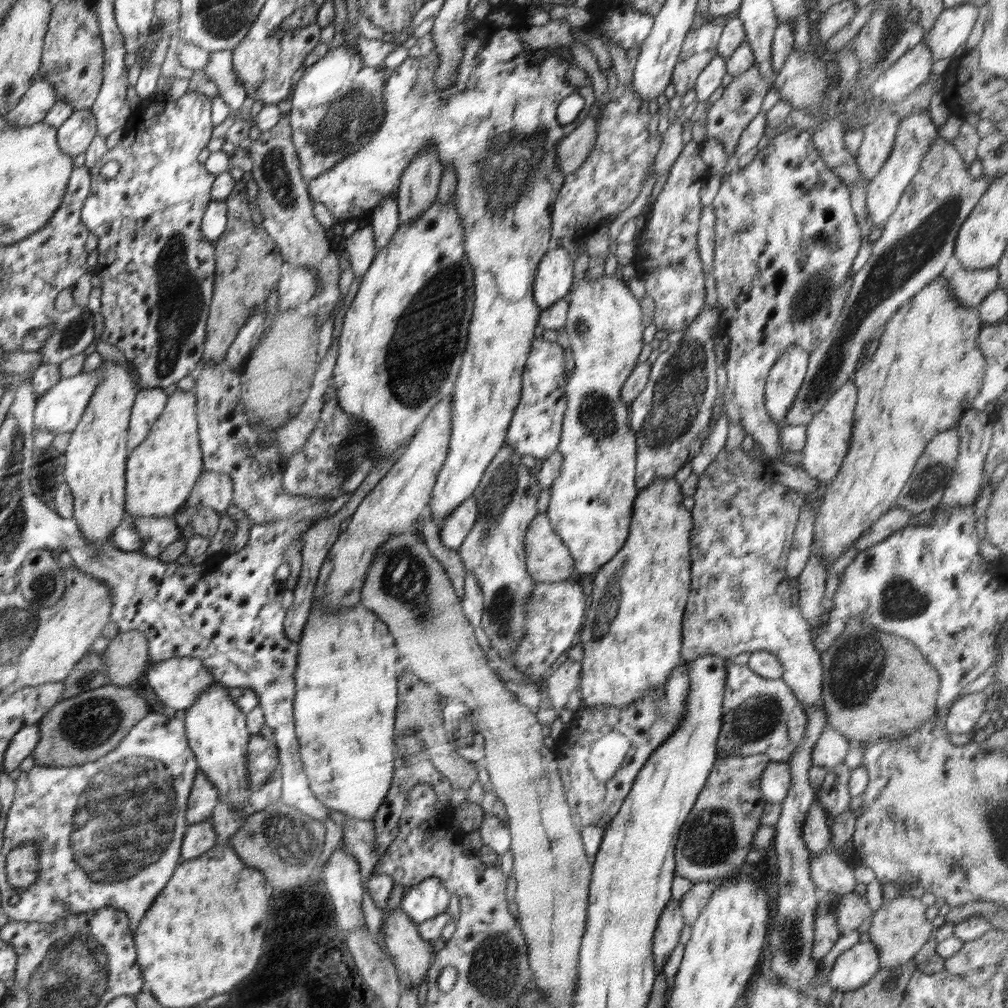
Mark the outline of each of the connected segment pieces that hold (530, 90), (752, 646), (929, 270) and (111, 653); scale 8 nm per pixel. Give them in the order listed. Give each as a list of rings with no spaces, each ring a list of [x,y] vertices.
[[[492,3],[490,6],[490,10],[486,17],[479,22],[478,26],[476,26],[473,29],[468,30],[469,34],[467,37],[467,46],[465,47],[464,52],[464,59],[461,63],[461,68],[459,69],[459,78],[455,81],[455,84],[450,86],[448,90],[440,90],[440,88],[436,88],[436,85],[433,84],[433,75],[435,72],[435,69],[438,65],[438,58],[436,55],[435,50],[428,56],[425,56],[425,58],[422,59],[410,59],[408,58],[403,64],[400,64],[400,67],[396,70],[394,70],[394,73],[392,75],[389,75],[386,77],[386,82],[384,85],[384,91],[382,91],[382,101],[383,101],[383,119],[382,123],[380,123],[380,127],[376,128],[376,133],[372,135],[372,139],[368,141],[368,143],[364,143],[364,145],[360,146],[360,149],[358,151],[354,151],[354,153],[348,155],[348,157],[344,157],[344,159],[338,161],[338,164],[334,166],[334,168],[330,168],[329,170],[326,170],[324,173],[320,174],[316,179],[312,180],[309,183],[309,194],[310,198],[313,200],[314,204],[317,202],[322,202],[324,206],[328,209],[328,212],[330,214],[334,215],[335,220],[340,221],[341,223],[344,222],[361,222],[361,219],[366,222],[371,222],[371,215],[373,214],[374,208],[378,206],[378,203],[382,202],[382,197],[386,197],[386,195],[394,195],[397,196],[398,187],[399,187],[399,181],[402,177],[403,171],[408,167],[408,163],[412,163],[412,159],[420,153],[420,151],[424,151],[424,147],[432,147],[434,151],[438,151],[438,157],[440,157],[440,163],[443,164],[443,170],[447,168],[447,166],[451,166],[451,168],[454,168],[457,173],[457,185],[456,185],[456,192],[454,192],[454,195],[452,196],[452,203],[454,203],[454,206],[456,206],[456,209],[458,209],[458,215],[460,215],[460,223],[462,223],[462,227],[464,227],[464,255],[468,257],[468,261],[470,261],[470,264],[472,265],[472,273],[474,273],[474,309],[473,309],[473,318],[470,320],[469,324],[469,332],[468,332],[468,340],[467,345],[463,354],[462,358],[462,364],[460,367],[460,370],[458,371],[457,381],[454,383],[453,391],[451,392],[450,396],[452,398],[452,430],[450,433],[450,442],[448,445],[448,454],[446,455],[446,460],[444,461],[444,464],[442,465],[442,468],[440,469],[440,472],[438,473],[436,483],[434,483],[434,489],[432,489],[432,499],[430,499],[429,505],[430,505],[430,511],[432,512],[431,518],[433,518],[434,521],[439,523],[440,526],[447,520],[450,513],[454,511],[454,508],[457,506],[460,506],[466,500],[469,496],[472,496],[474,490],[476,490],[476,487],[478,486],[479,482],[481,481],[482,476],[484,476],[484,471],[486,470],[487,466],[490,464],[490,461],[496,456],[496,453],[501,449],[501,446],[504,445],[504,440],[506,440],[506,431],[508,430],[508,426],[510,426],[510,422],[512,422],[512,418],[514,416],[514,411],[519,403],[520,397],[521,397],[521,384],[522,384],[522,375],[524,372],[524,368],[526,366],[526,362],[528,360],[528,356],[531,351],[531,342],[533,341],[534,337],[534,328],[536,328],[536,325],[539,322],[539,315],[541,314],[541,311],[537,308],[536,303],[534,302],[534,294],[533,294],[533,286],[534,286],[534,279],[536,278],[536,269],[538,269],[538,265],[540,264],[540,261],[542,260],[542,257],[551,249],[551,247],[554,246],[553,240],[551,238],[551,216],[552,211],[554,208],[554,205],[556,204],[558,193],[560,192],[560,189],[562,188],[562,184],[564,183],[565,176],[568,174],[574,173],[578,168],[580,168],[581,164],[584,163],[584,160],[588,158],[588,155],[592,152],[592,149],[594,149],[594,141],[596,141],[596,135],[598,135],[598,126],[597,126],[597,118],[594,118],[594,110],[592,107],[592,102],[586,102],[586,106],[584,106],[584,109],[580,112],[580,116],[577,117],[573,122],[570,122],[569,124],[562,125],[560,122],[557,121],[557,108],[559,106],[559,103],[565,99],[566,97],[574,94],[575,92],[578,92],[578,86],[570,85],[565,80],[566,75],[566,60],[562,58],[562,56],[557,55],[548,55],[546,59],[544,60],[544,64],[542,66],[536,66],[536,68],[532,68],[532,66],[528,65],[528,61],[530,59],[530,55],[533,53],[532,51],[526,50],[523,48],[523,43],[519,40],[519,36],[517,33],[519,27],[518,21],[514,20],[512,16],[507,15],[504,12],[503,7],[501,7],[500,3]]]
[[[739,447],[736,450],[726,450],[723,448],[714,462],[710,464],[700,478],[698,479],[698,486],[694,494],[691,496],[694,499],[694,506],[692,508],[691,517],[693,518],[693,528],[690,532],[689,541],[689,558],[691,561],[691,590],[686,603],[684,611],[684,618],[682,621],[682,651],[681,656],[685,662],[695,660],[698,656],[720,656],[721,658],[731,659],[743,653],[754,653],[757,651],[766,650],[774,654],[778,661],[782,664],[783,675],[782,680],[792,689],[792,692],[800,700],[800,704],[804,705],[805,709],[808,707],[816,707],[816,705],[823,704],[822,701],[822,679],[823,670],[821,656],[816,651],[813,642],[814,633],[810,628],[810,623],[804,619],[802,611],[800,611],[799,588],[791,586],[788,582],[786,564],[789,558],[792,542],[794,541],[795,531],[799,522],[799,517],[804,506],[806,495],[797,491],[796,489],[784,486],[777,481],[767,479],[765,473],[765,462],[761,462],[754,457],[750,457],[748,453],[744,453]]]
[[[940,136],[930,145],[926,155],[920,161],[920,167],[909,186],[900,197],[896,210],[892,212],[888,222],[882,227],[882,234],[874,241],[872,252],[866,264],[852,278],[851,290],[848,292],[846,302],[840,311],[832,333],[820,343],[809,355],[804,382],[800,385],[796,399],[792,401],[788,413],[786,413],[785,425],[807,425],[820,412],[828,399],[846,382],[852,380],[856,372],[858,360],[864,352],[867,343],[873,340],[872,334],[885,326],[893,314],[907,303],[920,289],[926,287],[936,277],[940,276],[945,264],[950,260],[954,252],[955,238],[968,218],[974,205],[992,184],[992,180],[984,176],[980,179],[971,179],[968,173],[969,165],[964,162],[962,156],[952,143]]]
[[[139,630],[118,633],[102,654],[112,685],[135,686],[151,664],[147,638]]]

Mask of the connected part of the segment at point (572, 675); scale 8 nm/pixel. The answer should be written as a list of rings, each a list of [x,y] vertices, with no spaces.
[[[566,658],[566,661],[557,670],[545,678],[547,694],[557,713],[564,708],[570,694],[576,690],[576,686],[581,682],[581,672],[581,662]]]

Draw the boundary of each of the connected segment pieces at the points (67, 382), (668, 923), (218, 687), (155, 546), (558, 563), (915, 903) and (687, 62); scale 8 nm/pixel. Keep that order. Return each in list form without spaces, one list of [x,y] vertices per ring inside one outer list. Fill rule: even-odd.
[[[100,367],[88,373],[60,379],[44,396],[39,396],[35,408],[35,429],[50,430],[56,435],[74,431],[103,380],[104,375]]]
[[[671,898],[664,907],[653,936],[653,957],[656,972],[661,973],[670,953],[676,948],[684,917],[679,899]]]
[[[218,682],[208,685],[200,693],[200,698],[185,711],[185,732],[189,747],[198,761],[199,770],[208,777],[212,786],[218,789],[219,802],[229,802],[234,809],[250,816],[252,810],[249,796],[252,790],[248,786],[247,744],[251,734],[246,724],[246,713],[234,703],[234,697],[228,693],[228,687]]]
[[[129,516],[129,521],[141,535],[143,546],[140,552],[149,558],[158,559],[169,545],[183,538],[180,526],[173,517],[133,518]]]
[[[545,513],[531,521],[524,540],[526,570],[532,581],[563,582],[571,577],[574,562],[568,546],[554,533]]]
[[[905,894],[885,901],[874,912],[869,935],[879,954],[880,969],[902,967],[928,942],[934,932],[934,926],[926,919],[926,909],[927,906],[919,898]]]
[[[695,14],[695,22],[690,27],[689,34],[686,36],[682,52],[680,52],[678,63],[674,68],[671,83],[675,85],[676,96],[684,97],[688,90],[694,89],[700,72],[706,68],[712,58],[717,55],[717,45],[719,44],[719,38],[721,37],[723,25],[716,25],[705,21],[704,16]]]

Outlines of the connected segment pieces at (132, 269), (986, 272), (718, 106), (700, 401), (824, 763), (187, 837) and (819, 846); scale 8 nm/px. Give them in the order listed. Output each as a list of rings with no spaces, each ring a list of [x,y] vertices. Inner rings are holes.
[[[186,91],[178,100],[168,100],[164,110],[160,114],[154,114],[152,118],[146,120],[146,128],[138,132],[138,126],[126,130],[124,128],[123,137],[112,149],[108,149],[106,154],[102,156],[97,163],[94,163],[90,173],[91,186],[88,193],[88,198],[82,205],[82,219],[83,223],[91,229],[92,234],[98,236],[97,249],[99,252],[99,260],[101,266],[96,270],[102,276],[101,279],[101,300],[100,312],[104,317],[104,329],[100,335],[100,341],[114,344],[127,359],[131,361],[134,368],[140,377],[140,388],[162,388],[166,389],[170,384],[176,384],[184,376],[194,374],[199,367],[199,362],[202,358],[204,350],[204,341],[206,340],[206,325],[209,318],[209,306],[211,305],[211,298],[213,297],[214,278],[216,272],[216,251],[214,251],[215,243],[204,239],[202,231],[200,231],[200,224],[204,216],[206,207],[212,201],[211,189],[215,182],[216,175],[211,174],[206,170],[205,166],[198,161],[198,154],[207,146],[212,130],[213,124],[211,121],[211,98],[205,96],[202,92]],[[110,160],[116,160],[120,164],[120,172],[114,176],[113,180],[104,180],[99,177],[99,171]]]
[[[998,267],[958,269],[948,276],[948,285],[956,301],[964,307],[978,308],[979,304],[998,287]]]
[[[753,64],[747,72],[734,77],[734,80],[724,89],[723,96],[716,103],[712,103],[712,108],[708,110],[706,116],[706,137],[722,144],[724,151],[728,153],[728,158],[731,159],[734,154],[742,131],[762,111],[762,103],[772,86],[773,82],[763,78],[759,74],[759,66]]]
[[[704,304],[697,318],[687,326],[687,331],[677,345],[672,345],[668,350],[660,353],[651,365],[646,386],[640,391],[638,397],[628,404],[629,426],[636,436],[637,444],[635,485],[638,492],[648,488],[654,480],[674,478],[676,472],[688,462],[692,462],[698,455],[698,451],[707,443],[711,432],[709,426],[712,408],[714,408],[717,394],[716,370],[719,364],[715,359],[712,330],[718,326],[719,313],[719,305]]]
[[[827,726],[820,732],[816,746],[812,746],[812,762],[814,766],[834,768],[845,760],[852,743],[845,736]]]
[[[208,818],[187,828],[181,844],[182,861],[194,859],[217,844],[218,835],[216,835],[212,824],[214,821]]]
[[[817,802],[808,810],[802,830],[802,838],[811,854],[820,853],[831,840],[828,813]]]

